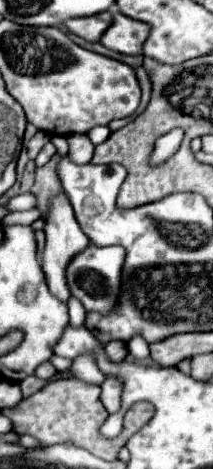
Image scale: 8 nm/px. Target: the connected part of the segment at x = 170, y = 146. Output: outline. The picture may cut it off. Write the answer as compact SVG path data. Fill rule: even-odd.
M172 129L172 131L160 135L156 139L156 143L154 143L154 151L150 155L150 163L152 165L162 165L164 159L172 157L178 151L178 147L180 147L182 137L184 137L182 129Z

